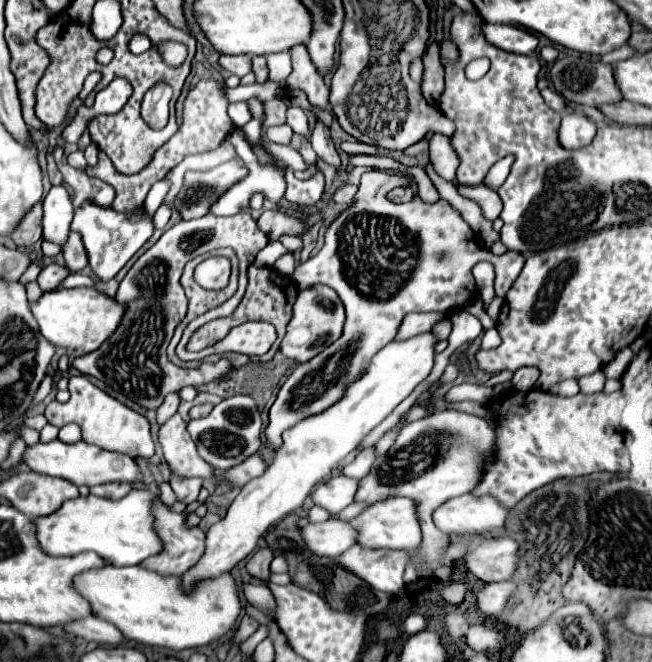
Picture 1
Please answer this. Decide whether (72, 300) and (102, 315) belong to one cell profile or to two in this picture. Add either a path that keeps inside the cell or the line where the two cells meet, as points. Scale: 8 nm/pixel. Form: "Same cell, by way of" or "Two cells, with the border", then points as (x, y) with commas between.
Same cell, by way of (93, 316)

